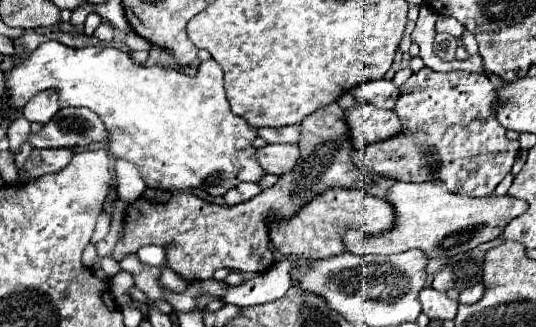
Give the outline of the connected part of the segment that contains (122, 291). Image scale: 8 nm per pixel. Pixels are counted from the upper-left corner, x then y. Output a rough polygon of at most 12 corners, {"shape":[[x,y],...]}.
{"shape":[[118,273],[110,281],[110,293],[124,311],[128,289],[134,285],[130,273]]}

